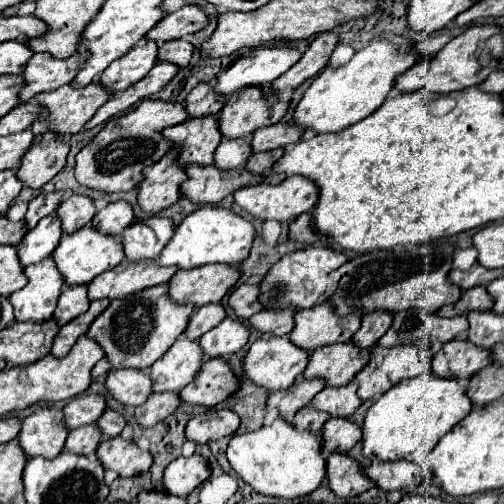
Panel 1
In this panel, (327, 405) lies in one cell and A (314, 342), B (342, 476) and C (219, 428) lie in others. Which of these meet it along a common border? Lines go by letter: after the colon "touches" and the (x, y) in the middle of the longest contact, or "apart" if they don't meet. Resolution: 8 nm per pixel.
A: apart
B: apart
C: apart

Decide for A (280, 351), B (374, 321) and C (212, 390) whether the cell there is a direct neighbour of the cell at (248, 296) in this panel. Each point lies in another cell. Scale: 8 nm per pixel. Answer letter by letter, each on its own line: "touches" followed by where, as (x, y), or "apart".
A: apart
B: apart
C: apart

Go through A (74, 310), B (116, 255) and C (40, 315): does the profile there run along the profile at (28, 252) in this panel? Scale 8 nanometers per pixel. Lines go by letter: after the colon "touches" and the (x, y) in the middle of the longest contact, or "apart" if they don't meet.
A: apart
B: touches (56, 245)
C: touches (37, 262)

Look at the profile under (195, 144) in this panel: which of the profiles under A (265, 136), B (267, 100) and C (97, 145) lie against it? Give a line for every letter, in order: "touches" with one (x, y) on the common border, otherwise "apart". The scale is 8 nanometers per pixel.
A: apart
B: touches (218, 127)
C: touches (169, 126)

